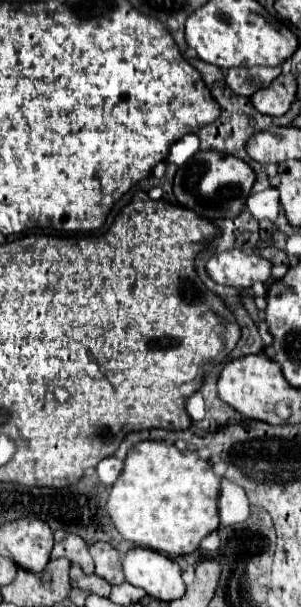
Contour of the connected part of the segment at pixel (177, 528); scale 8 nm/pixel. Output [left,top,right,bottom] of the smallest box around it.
[107,441,219,555]

